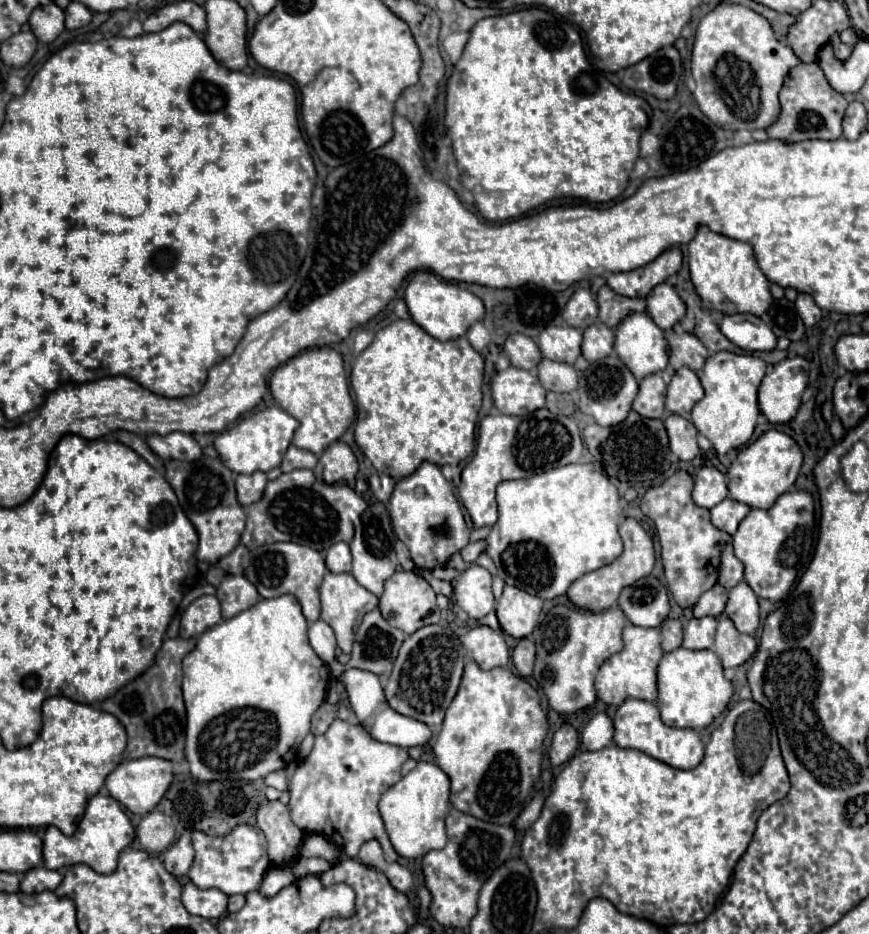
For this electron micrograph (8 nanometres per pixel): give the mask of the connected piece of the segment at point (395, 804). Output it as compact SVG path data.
M419 761L417 767L389 787L379 801L379 813L393 849L407 859L417 859L447 845L445 815L449 811L449 777L435 765Z

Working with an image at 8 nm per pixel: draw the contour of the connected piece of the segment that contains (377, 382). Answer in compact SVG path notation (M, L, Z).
M397 319L391 325L377 331L373 343L355 359L355 365L351 369L351 387L355 391L357 399L357 423L355 423L355 443L361 447L365 457L371 461L371 465L379 473L387 473L393 479L401 479L411 475L423 461L431 461L439 467L444 465L457 465L459 461L467 459L475 449L475 421L477 413L481 409L481 385L483 385L483 357L471 347L467 337L457 337L451 341L437 341L429 333L425 333L417 323L411 319Z

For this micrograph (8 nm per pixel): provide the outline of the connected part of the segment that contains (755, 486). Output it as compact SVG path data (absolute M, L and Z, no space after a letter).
M771 429L763 433L757 441L753 441L749 447L745 447L731 463L727 471L729 497L749 507L769 509L777 501L777 497L795 483L801 465L803 465L803 453L797 441L777 429Z

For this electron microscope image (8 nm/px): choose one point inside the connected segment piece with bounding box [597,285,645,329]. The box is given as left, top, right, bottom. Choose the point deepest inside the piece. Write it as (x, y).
(613, 308)

